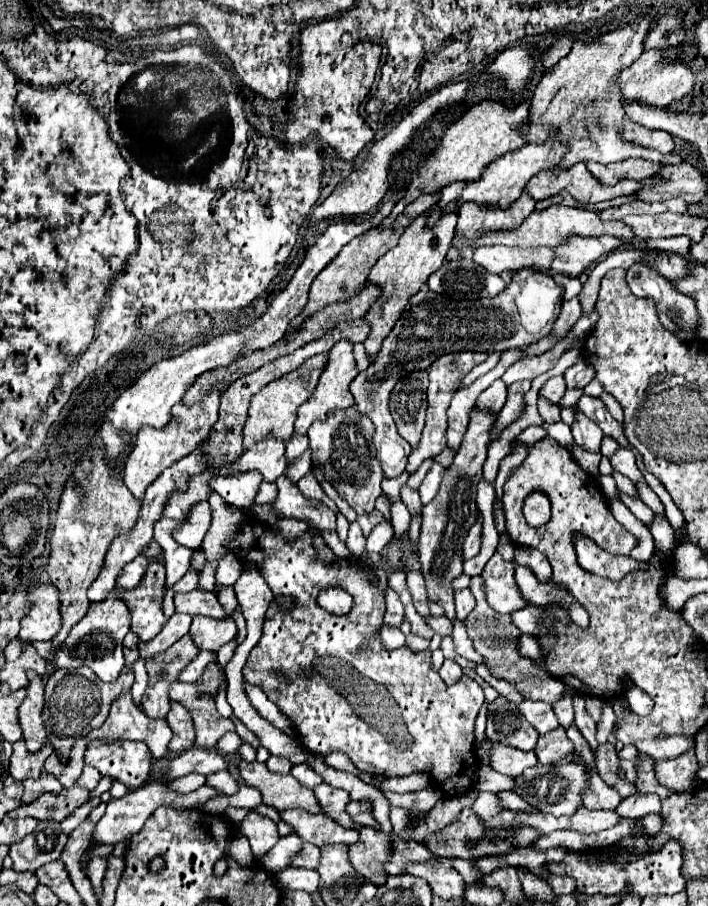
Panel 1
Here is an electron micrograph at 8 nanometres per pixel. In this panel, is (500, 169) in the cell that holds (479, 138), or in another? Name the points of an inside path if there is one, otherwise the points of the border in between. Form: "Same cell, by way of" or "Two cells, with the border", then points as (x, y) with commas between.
Two cells, with the border (475, 181), (480, 179), (484, 169), (487, 169), (488, 165), (492, 164), (492, 161), (496, 161), (498, 157), (503, 157), (506, 153), (519, 148)

